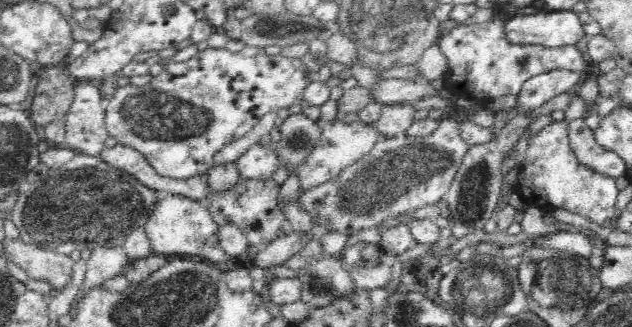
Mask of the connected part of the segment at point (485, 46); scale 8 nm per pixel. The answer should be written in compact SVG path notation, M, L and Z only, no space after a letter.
M490 18L483 23L470 25L450 24L438 41L448 58L443 80L444 93L451 97L466 97L485 107L490 101L504 95L518 96L525 81L539 73L553 69L585 69L586 61L575 45L548 48L543 45L522 45L510 42L504 29L505 19Z

